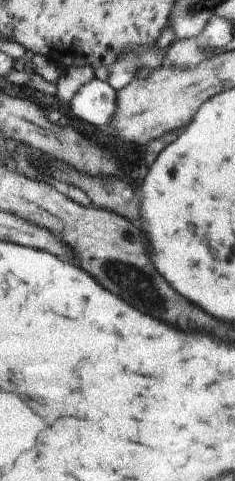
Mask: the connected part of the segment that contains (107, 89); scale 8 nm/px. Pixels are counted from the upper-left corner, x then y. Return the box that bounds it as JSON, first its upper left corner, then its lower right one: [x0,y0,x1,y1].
[71,79,119,127]

